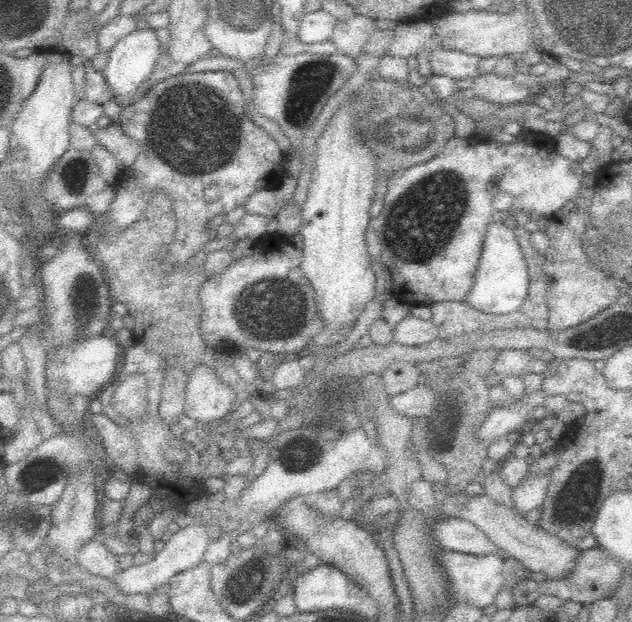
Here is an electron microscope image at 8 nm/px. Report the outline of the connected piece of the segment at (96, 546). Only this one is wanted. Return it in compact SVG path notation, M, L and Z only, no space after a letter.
M98 538L90 540L88 544L84 544L83 549L78 554L78 558L76 558L76 562L80 566L84 566L84 569L88 570L90 574L104 576L104 578L110 578L116 572L120 572L118 558Z

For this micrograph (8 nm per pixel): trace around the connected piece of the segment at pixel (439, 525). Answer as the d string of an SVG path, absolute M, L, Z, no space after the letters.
M446 517L432 522L431 534L444 550L474 556L497 554L497 547L478 526L460 518Z

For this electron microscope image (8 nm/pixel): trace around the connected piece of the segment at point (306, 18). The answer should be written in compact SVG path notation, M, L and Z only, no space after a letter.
M322 9L307 13L302 16L295 36L302 44L331 40L337 21L334 15Z

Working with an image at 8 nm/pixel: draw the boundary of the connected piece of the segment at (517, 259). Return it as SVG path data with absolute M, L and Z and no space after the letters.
M492 222L488 226L486 238L484 238L484 250L482 258L476 270L476 282L468 293L466 301L480 312L492 312L492 314L508 314L524 302L528 292L527 262L520 252L520 245L512 228L506 224Z

